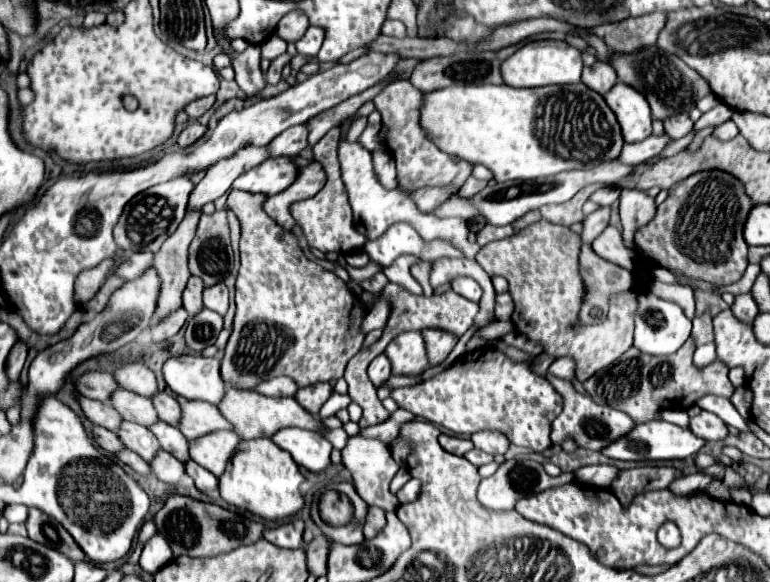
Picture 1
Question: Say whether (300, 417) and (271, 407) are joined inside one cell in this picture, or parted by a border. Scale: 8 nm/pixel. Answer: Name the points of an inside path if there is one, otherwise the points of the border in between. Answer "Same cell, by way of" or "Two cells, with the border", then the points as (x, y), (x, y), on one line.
Same cell, by way of (286, 413)

